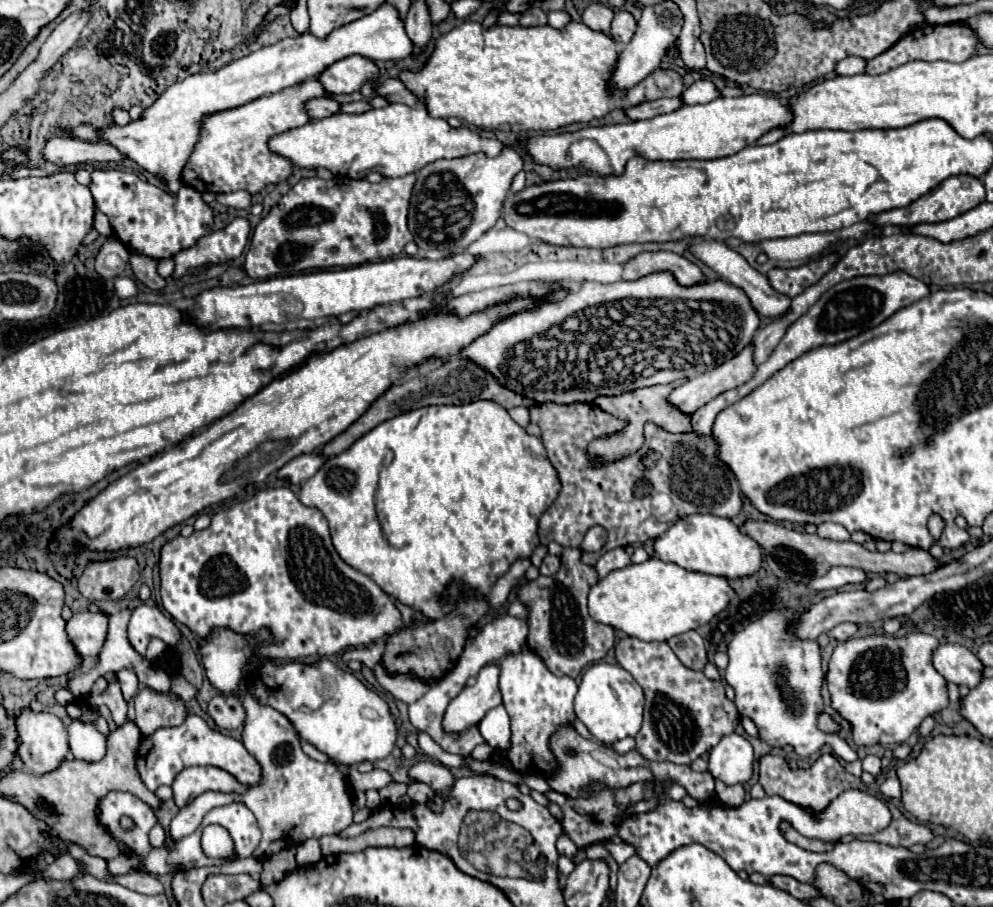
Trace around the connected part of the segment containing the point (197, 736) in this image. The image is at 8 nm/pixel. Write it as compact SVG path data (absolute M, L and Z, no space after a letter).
M190 714L184 724L172 726L172 728L158 728L150 736L144 736L138 746L138 756L136 756L136 768L140 772L142 782L146 784L148 790L154 792L160 784L172 784L176 774L180 774L184 768L190 766L218 766L226 772L230 772L238 782L242 784L258 784L260 780L260 766L258 762L248 754L242 742L224 736L222 732L210 728L200 716Z

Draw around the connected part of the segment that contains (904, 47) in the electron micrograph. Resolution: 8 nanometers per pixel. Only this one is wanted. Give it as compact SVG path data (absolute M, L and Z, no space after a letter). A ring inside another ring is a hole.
M946 24L946 26L924 26L918 30L918 36L904 36L892 48L882 52L880 56L868 60L866 72L868 74L882 74L892 68L898 68L910 60L948 60L948 62L964 62L976 52L976 34L962 24Z

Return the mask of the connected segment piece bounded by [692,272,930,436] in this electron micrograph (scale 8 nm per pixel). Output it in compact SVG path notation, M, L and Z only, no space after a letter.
M892 272L892 274L886 274L886 276L858 276L858 278L844 280L844 282L836 284L836 286L832 286L828 292L824 292L824 296L820 296L820 300L800 320L796 320L788 328L788 332L784 334L784 338L780 340L780 344L776 346L776 350L772 352L768 362L758 366L758 372L754 374L754 378L750 382L746 382L746 384L742 384L742 386L738 386L734 390L722 392L720 396L716 396L714 400L710 400L708 404L704 404L702 408L698 408L692 414L694 432L698 432L702 436L710 434L714 418L718 416L718 412L722 412L730 404L734 404L734 402L742 400L744 396L748 396L766 378L770 378L774 372L778 372L780 368L784 368L788 362L796 360L804 352L814 350L818 346L826 346L826 344L838 344L838 342L844 342L844 340L848 340L852 336L858 336L860 332L878 326L880 322L890 318L900 308L910 306L910 304L926 298L928 294L930 294L928 286L924 282L908 276L906 272Z

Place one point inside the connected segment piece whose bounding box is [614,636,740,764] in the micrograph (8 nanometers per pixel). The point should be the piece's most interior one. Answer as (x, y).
(685, 714)

